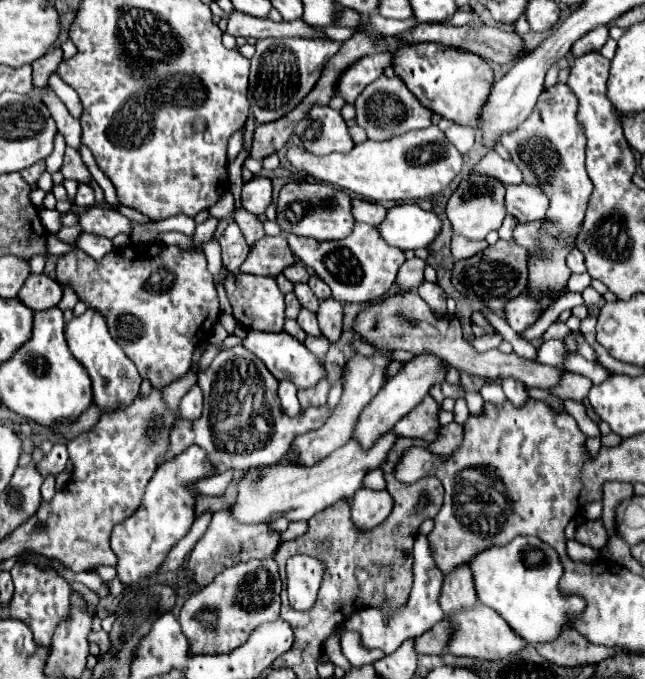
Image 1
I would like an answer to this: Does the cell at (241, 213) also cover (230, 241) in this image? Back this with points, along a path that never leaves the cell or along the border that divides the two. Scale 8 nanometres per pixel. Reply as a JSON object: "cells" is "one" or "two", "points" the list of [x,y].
{"cells":"two","points":[[232,220],[240,227],[240,230],[242,231],[242,234],[244,235],[244,238],[246,239],[246,242],[249,244],[250,247]]}

